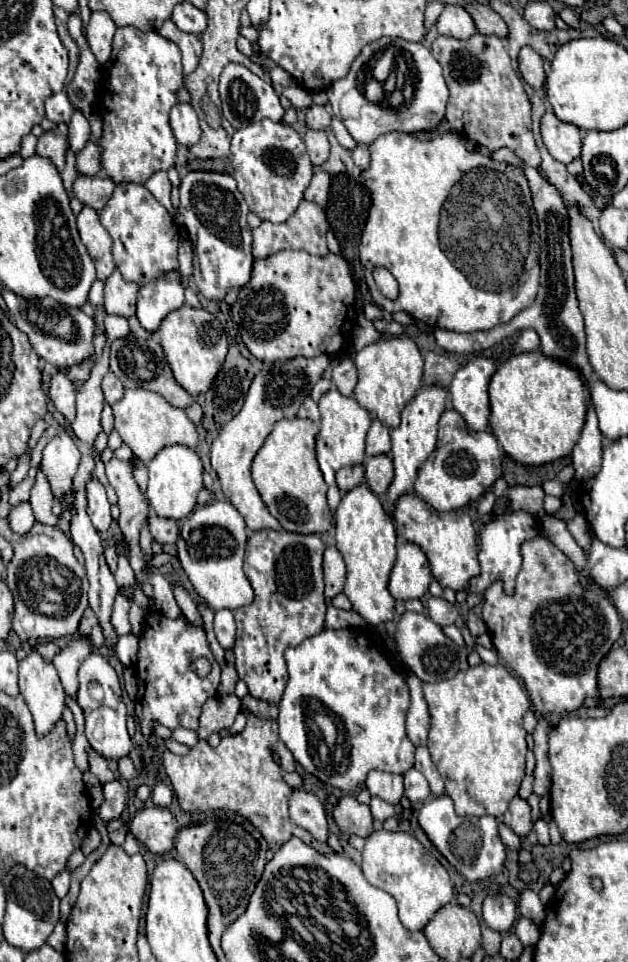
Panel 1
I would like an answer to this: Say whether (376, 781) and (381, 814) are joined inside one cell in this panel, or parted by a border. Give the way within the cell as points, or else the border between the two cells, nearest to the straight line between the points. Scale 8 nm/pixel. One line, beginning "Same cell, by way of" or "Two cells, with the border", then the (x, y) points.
Two cells, with the border (372, 797), (376, 796), (382, 798), (383, 800), (385, 800), (385, 802), (397, 806)

